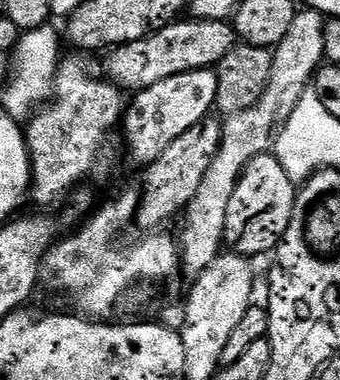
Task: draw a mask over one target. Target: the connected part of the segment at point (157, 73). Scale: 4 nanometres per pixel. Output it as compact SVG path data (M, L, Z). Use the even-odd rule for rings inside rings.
M179 18L152 36L110 49L106 53L105 76L112 84L134 94L149 86L157 86L157 82L165 82L165 78L174 78L177 74L214 69L221 58L225 58L225 54L235 48L236 43L235 29L228 21Z

